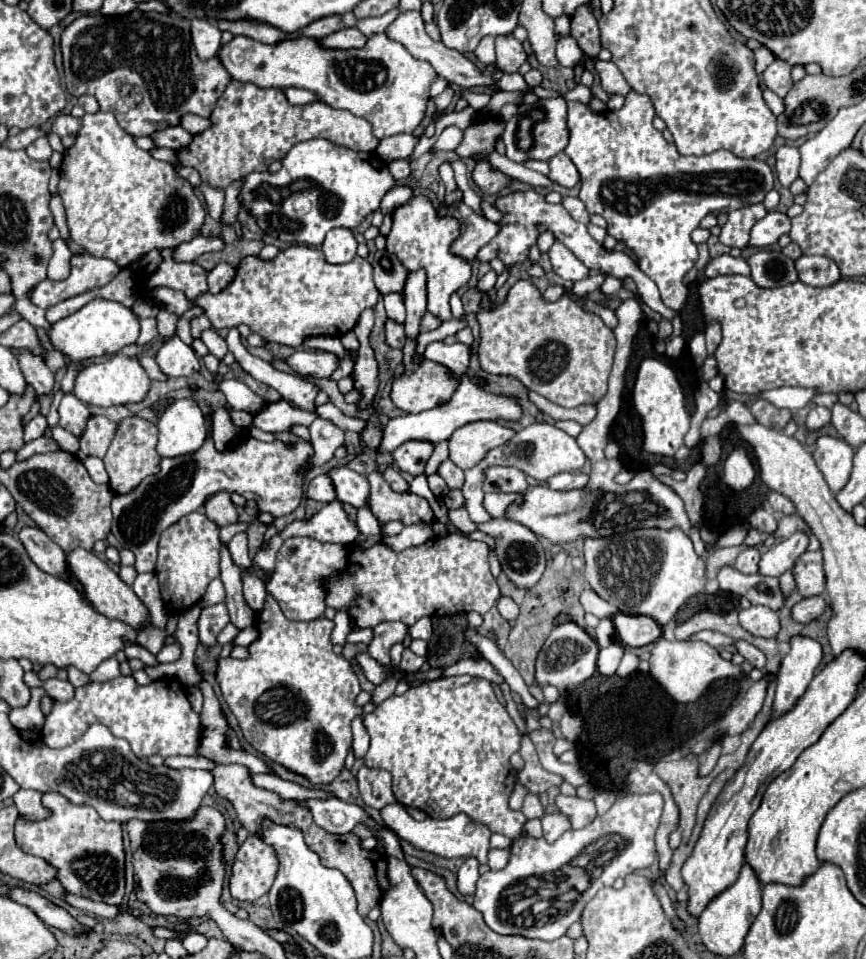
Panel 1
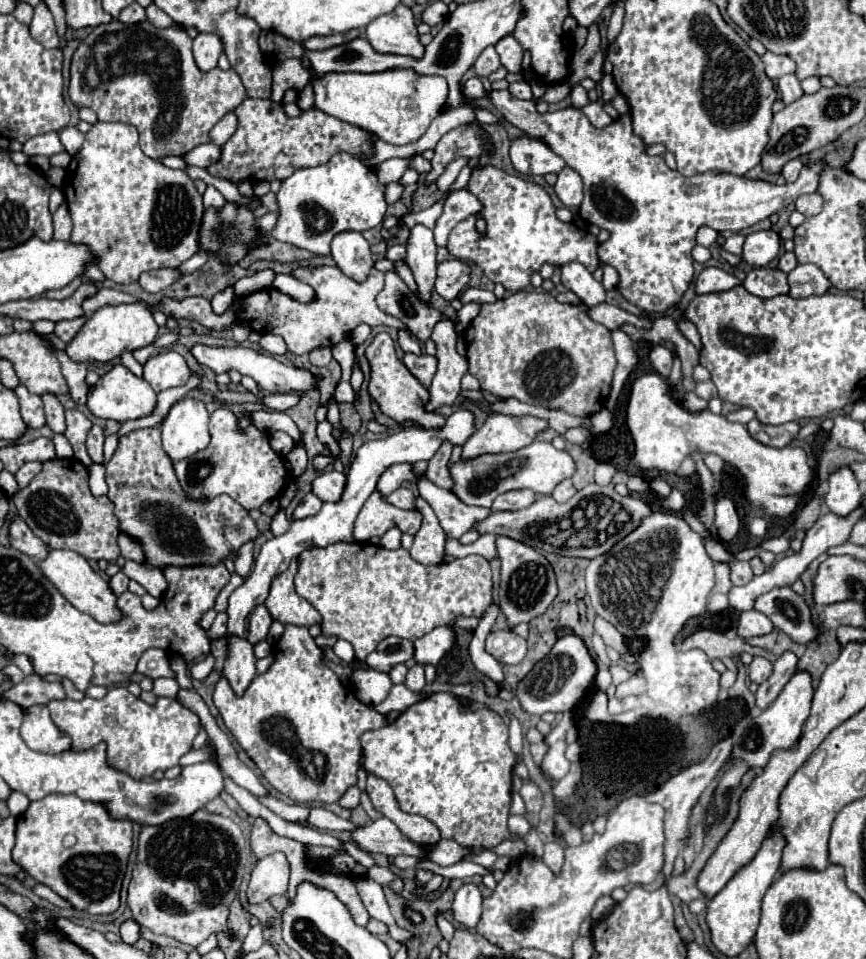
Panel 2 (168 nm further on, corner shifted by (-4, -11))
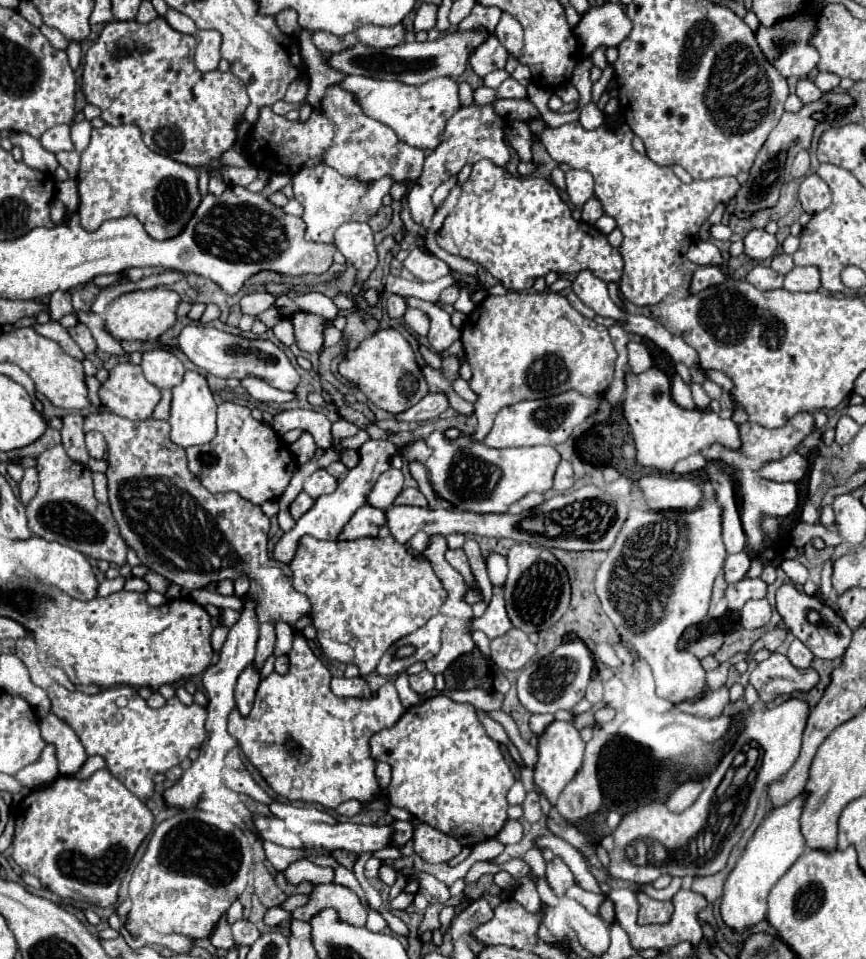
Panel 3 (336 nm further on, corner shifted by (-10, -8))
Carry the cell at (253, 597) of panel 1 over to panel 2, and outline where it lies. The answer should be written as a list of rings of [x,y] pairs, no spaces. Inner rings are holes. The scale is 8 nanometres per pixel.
[[[259,604],[255,606],[255,610],[251,612],[251,618],[249,618],[249,634],[247,634],[247,640],[251,644],[257,644],[259,640],[263,640],[269,632],[269,626],[271,626],[273,618],[267,610],[265,604]]]

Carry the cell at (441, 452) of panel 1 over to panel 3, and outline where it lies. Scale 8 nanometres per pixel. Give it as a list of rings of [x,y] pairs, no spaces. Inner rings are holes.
[[[509,291],[503,297],[487,297],[471,315],[467,315],[467,323],[461,327],[461,343],[465,349],[465,361],[471,365],[473,377],[469,379],[469,387],[477,393],[475,401],[475,417],[479,421],[479,429],[473,439],[483,441],[493,427],[495,415],[517,401],[523,399],[545,399],[551,395],[559,395],[563,391],[575,389],[583,395],[605,393],[609,383],[613,381],[613,367],[617,359],[617,351],[611,343],[607,327],[597,325],[593,319],[583,317],[579,311],[571,307],[571,303],[561,293],[519,293]]]

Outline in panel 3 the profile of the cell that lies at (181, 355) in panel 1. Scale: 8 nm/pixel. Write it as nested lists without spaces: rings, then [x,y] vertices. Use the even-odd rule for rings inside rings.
[[[165,349],[145,351],[141,357],[141,369],[145,377],[159,389],[171,389],[183,381],[183,363]]]

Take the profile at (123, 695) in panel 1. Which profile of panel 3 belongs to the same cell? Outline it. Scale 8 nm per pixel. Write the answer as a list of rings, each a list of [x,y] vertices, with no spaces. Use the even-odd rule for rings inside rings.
[[[53,683],[47,693],[53,713],[77,733],[87,755],[101,755],[107,761],[107,769],[143,801],[155,791],[155,773],[165,773],[179,765],[205,739],[207,711],[195,703],[183,705],[177,697],[159,709],[151,709],[133,687],[110,687],[97,695],[85,695]],[[119,697],[125,697],[127,703],[119,705]]]

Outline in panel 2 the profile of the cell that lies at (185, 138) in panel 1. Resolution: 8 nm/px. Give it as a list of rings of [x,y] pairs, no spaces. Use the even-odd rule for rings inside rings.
[[[201,144],[201,146],[195,146],[193,150],[189,150],[183,160],[187,164],[193,164],[193,166],[201,166],[201,168],[207,168],[209,164],[217,162],[219,160],[219,154],[221,154],[221,148],[213,146],[213,144]]]

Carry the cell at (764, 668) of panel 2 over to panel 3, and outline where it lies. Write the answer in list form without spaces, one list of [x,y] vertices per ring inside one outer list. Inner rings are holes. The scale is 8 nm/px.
[[[771,653],[771,657],[757,663],[749,675],[749,685],[757,689],[763,703],[769,703],[779,695],[809,693],[817,683],[819,673],[815,669],[797,669],[781,653]]]

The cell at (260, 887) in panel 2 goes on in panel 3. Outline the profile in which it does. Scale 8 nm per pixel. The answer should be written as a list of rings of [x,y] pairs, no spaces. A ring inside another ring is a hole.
[[[307,859],[291,863],[283,871],[283,875],[293,885],[299,885],[301,881],[311,881],[311,883],[331,883],[333,881],[333,869],[331,867],[319,867]]]

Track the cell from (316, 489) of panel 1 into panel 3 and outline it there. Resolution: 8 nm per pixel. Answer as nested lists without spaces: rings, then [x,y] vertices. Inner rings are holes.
[[[299,493],[297,495],[297,499],[289,505],[289,513],[291,513],[291,517],[297,521],[303,513],[307,513],[311,507],[313,507],[313,499],[307,495],[307,493]]]

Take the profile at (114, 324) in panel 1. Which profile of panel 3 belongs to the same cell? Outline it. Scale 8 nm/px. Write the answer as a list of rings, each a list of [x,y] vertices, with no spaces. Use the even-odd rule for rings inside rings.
[[[165,287],[123,293],[117,299],[113,299],[105,311],[107,313],[107,331],[119,341],[157,341],[177,321],[179,301],[181,301],[179,295]]]

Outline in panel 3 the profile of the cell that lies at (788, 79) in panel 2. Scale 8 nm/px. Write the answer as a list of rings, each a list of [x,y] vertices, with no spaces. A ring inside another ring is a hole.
[[[801,79],[797,83],[797,95],[803,99],[803,103],[813,103],[813,101],[817,101],[821,97],[821,91],[813,81]]]

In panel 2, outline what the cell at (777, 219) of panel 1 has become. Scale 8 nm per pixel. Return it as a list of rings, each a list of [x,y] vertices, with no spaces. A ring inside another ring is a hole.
[[[761,230],[747,236],[743,244],[743,260],[751,266],[767,266],[781,248],[781,238],[775,230]]]

